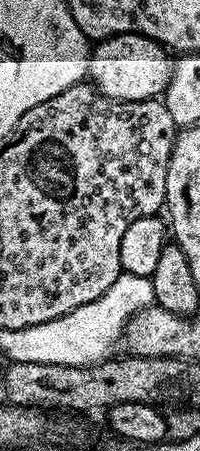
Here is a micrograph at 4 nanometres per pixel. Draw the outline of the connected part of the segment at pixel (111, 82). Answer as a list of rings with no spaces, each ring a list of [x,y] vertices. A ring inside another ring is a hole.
[[[115,35],[112,39],[100,40],[92,48],[87,79],[99,94],[114,103],[134,103],[164,96],[172,72],[170,52],[154,39],[145,35]]]

